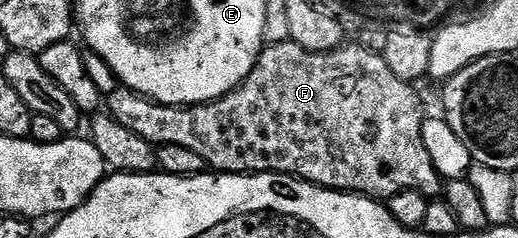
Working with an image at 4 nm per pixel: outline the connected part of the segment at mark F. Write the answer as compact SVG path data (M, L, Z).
M287 41L272 46L265 46L259 57L256 59L254 69L240 82L230 93L226 93L221 99L215 99L209 103L195 103L193 107L171 107L165 103L156 103L144 95L130 88L117 85L114 93L106 96L106 111L118 121L125 129L131 129L138 133L147 143L156 147L165 147L166 145L182 145L192 152L198 153L202 161L213 172L227 173L230 175L255 175L261 171L270 171L277 175L295 175L304 179L307 183L315 183L318 187L327 187L330 191L342 191L353 195L362 195L377 201L386 201L394 193L399 191L417 191L429 197L436 197L441 194L442 180L438 169L434 169L434 161L430 161L430 153L426 153L426 145L422 141L422 125L424 124L425 112L420 112L420 95L415 90L413 84L408 83L390 65L386 65L383 54L378 51L367 51L362 46L341 45L332 51L323 51L314 53L307 51L297 45L297 43Z

